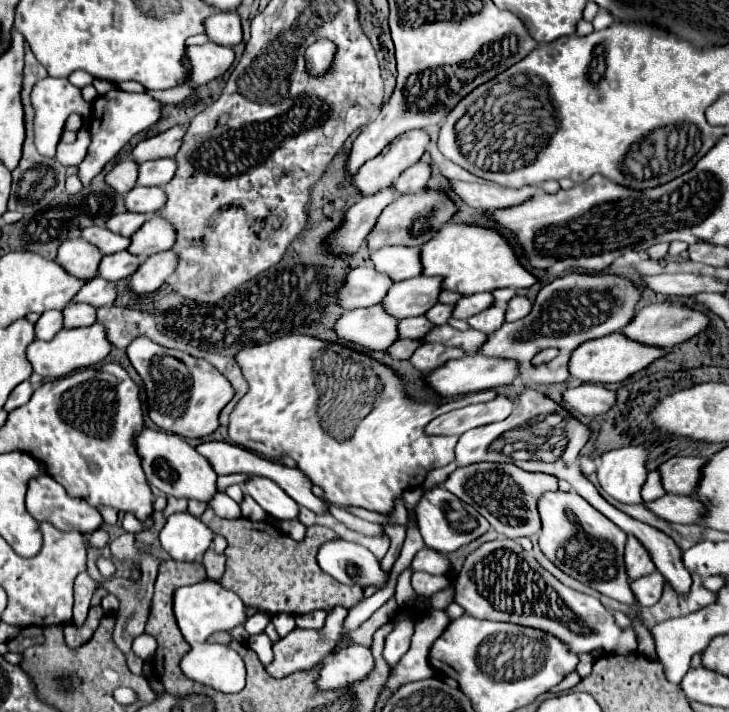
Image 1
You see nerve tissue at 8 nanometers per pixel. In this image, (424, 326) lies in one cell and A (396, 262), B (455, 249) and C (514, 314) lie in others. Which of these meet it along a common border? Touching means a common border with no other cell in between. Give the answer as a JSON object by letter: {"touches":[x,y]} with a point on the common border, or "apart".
{"A":"apart","B":"apart","C":"apart"}

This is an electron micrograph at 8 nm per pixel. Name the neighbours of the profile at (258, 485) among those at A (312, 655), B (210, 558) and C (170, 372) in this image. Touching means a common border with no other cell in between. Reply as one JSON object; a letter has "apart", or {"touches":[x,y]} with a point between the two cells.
{"A":"apart","B":"apart","C":"apart"}

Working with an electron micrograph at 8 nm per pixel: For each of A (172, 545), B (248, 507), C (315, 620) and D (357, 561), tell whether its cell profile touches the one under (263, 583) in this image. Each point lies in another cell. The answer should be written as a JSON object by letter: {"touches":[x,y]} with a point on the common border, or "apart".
{"A":{"touches":[206,526]},"B":{"touches":[258,521]},"C":{"touches":[312,611]},"D":{"touches":[329,574]}}

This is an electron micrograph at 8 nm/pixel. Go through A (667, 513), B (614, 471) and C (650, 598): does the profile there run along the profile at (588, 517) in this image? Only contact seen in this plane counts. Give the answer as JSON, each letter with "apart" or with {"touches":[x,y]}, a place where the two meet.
{"A":"apart","B":"apart","C":{"touches":[633,593]}}

